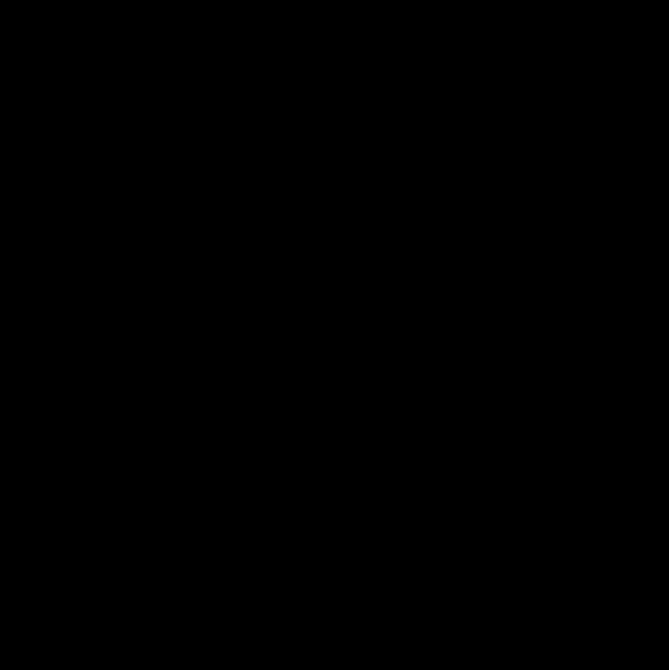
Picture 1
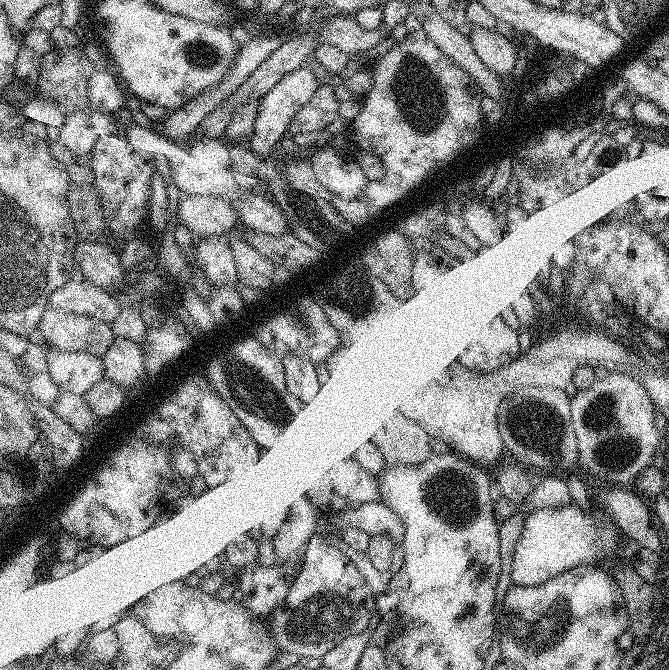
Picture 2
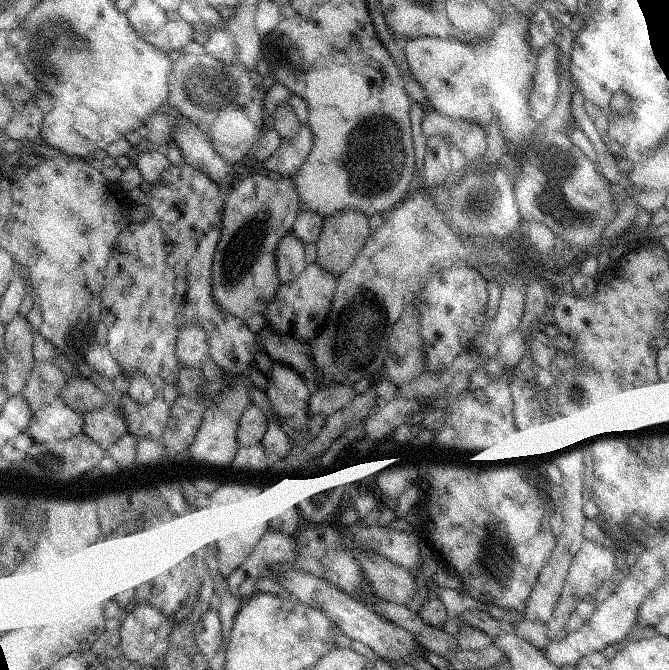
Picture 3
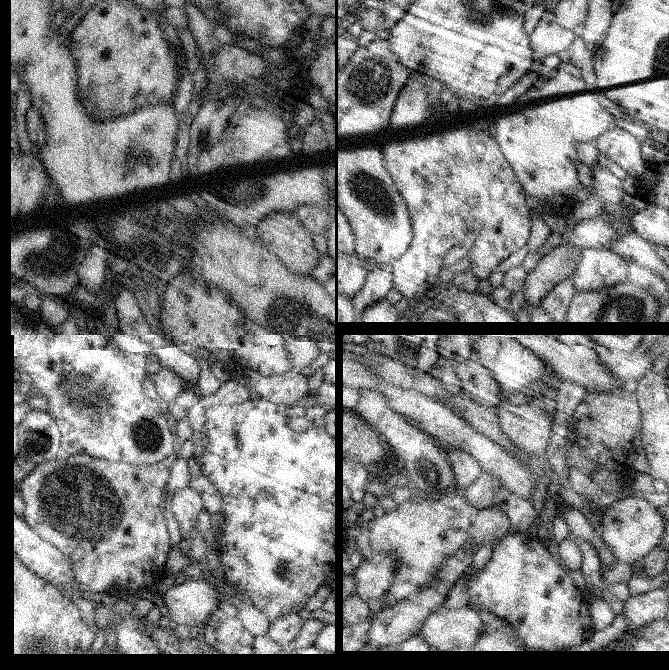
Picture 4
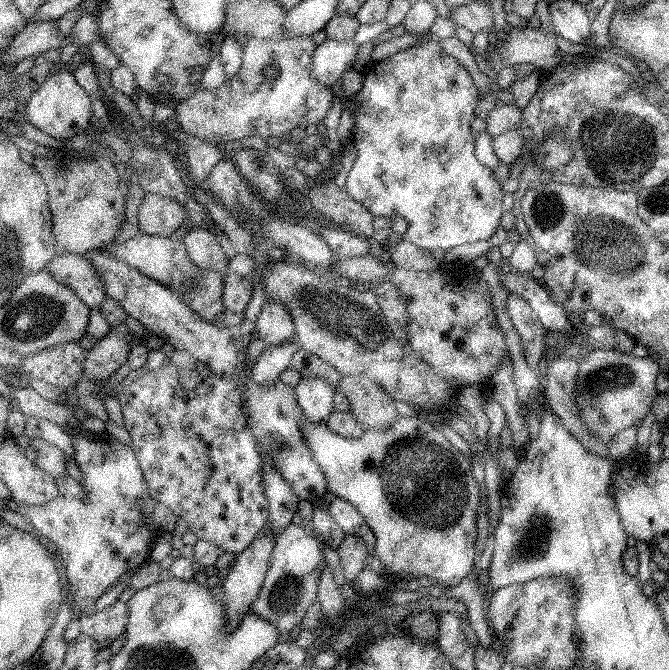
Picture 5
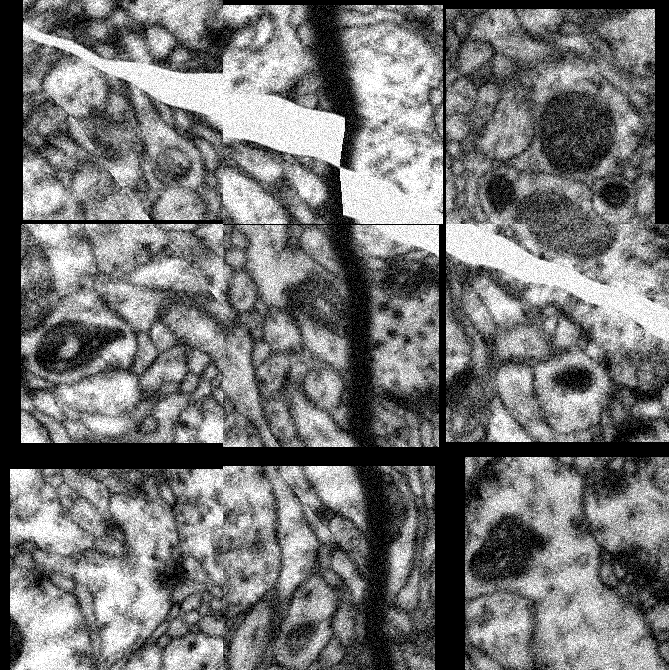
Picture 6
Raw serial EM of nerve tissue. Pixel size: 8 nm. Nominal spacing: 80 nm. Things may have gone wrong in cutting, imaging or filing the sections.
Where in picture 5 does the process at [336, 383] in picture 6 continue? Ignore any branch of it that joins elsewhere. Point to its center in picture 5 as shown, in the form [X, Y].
[314, 396]

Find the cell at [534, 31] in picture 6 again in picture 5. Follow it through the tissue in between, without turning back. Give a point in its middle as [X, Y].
[571, 22]

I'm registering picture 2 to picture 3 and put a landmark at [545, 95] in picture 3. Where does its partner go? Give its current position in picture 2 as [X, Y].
[633, 506]

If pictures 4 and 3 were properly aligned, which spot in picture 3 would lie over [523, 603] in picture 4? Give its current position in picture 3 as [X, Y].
[272, 666]

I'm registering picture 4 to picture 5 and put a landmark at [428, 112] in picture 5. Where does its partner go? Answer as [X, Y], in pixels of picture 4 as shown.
[270, 535]

